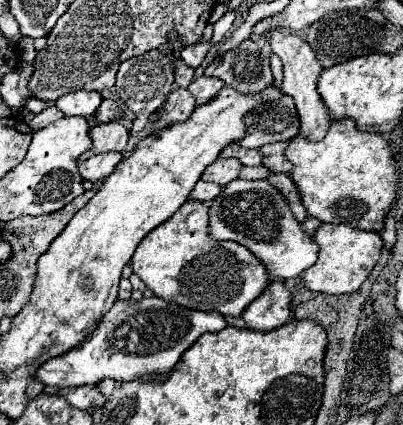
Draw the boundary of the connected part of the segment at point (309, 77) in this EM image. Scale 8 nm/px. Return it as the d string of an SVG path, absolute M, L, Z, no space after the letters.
M273 28L269 32L269 44L271 44L273 54L277 54L283 62L283 74L285 74L283 92L295 98L295 106L297 106L299 120L301 120L301 136L307 138L309 142L319 142L327 134L327 128L329 128L329 114L317 92L317 78L323 70L321 62L317 60L309 42L305 42L303 38L289 34L281 28Z

